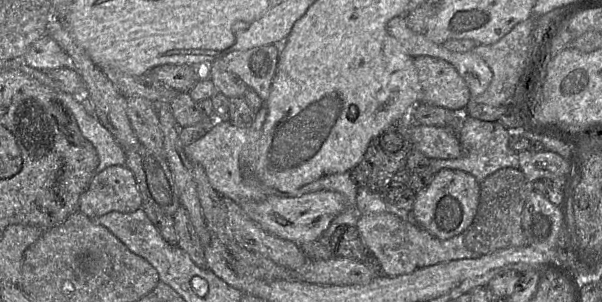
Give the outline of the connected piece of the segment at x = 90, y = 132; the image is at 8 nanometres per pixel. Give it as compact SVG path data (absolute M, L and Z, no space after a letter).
M59 92L58 97L71 110L83 137L96 149L98 154L96 172L101 172L112 165L125 165L125 149L102 125L96 115L89 115L85 112L82 100L75 97L73 94L64 92Z

